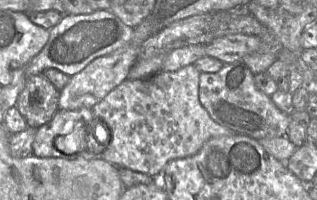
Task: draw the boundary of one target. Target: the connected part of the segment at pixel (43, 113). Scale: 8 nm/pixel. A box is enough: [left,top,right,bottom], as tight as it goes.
[16,75,60,128]

